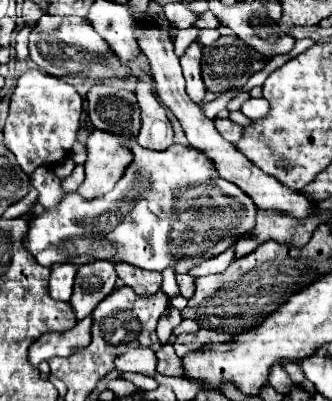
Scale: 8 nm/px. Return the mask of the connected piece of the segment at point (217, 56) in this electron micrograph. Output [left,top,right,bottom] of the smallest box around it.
[202,36,266,92]

